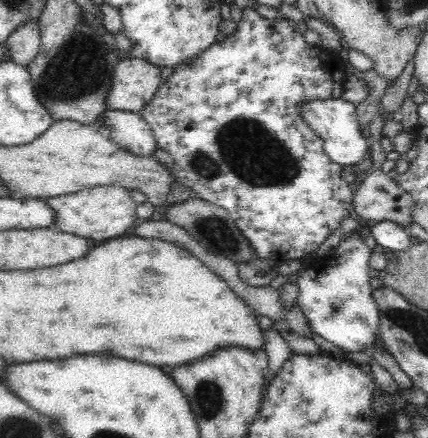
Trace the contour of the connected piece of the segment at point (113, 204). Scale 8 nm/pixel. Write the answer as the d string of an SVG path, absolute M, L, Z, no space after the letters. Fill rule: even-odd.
M119 185L96 186L75 194L66 194L48 198L46 203L55 211L55 229L93 240L109 240L131 232L135 224L137 203L133 201L129 190Z

